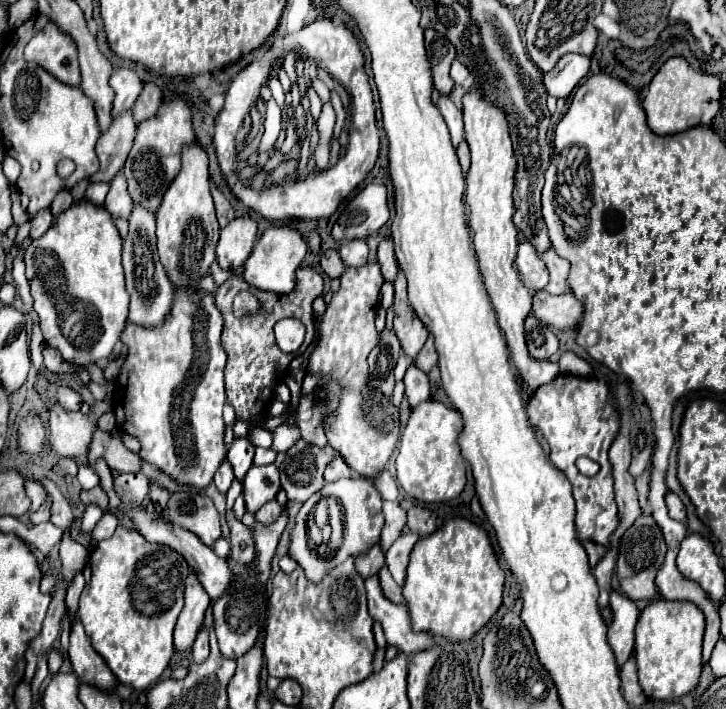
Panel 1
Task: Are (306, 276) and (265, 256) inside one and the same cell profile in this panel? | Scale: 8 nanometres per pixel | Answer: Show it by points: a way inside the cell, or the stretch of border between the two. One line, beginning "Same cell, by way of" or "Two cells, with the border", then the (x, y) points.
Two cells, with the border (240, 273), (256, 289), (271, 291), (272, 293), (290, 293), (296, 286), (295, 272), (301, 266)

